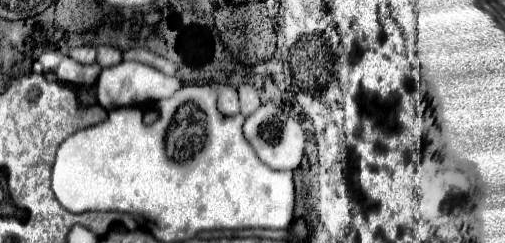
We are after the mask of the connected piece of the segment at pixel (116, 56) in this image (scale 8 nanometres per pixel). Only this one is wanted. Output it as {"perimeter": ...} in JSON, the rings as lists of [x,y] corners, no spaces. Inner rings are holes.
{"perimeter":[[[101,45],[97,47],[97,63],[101,67],[109,67],[109,65],[117,65],[123,59],[123,51],[111,45]]]}

